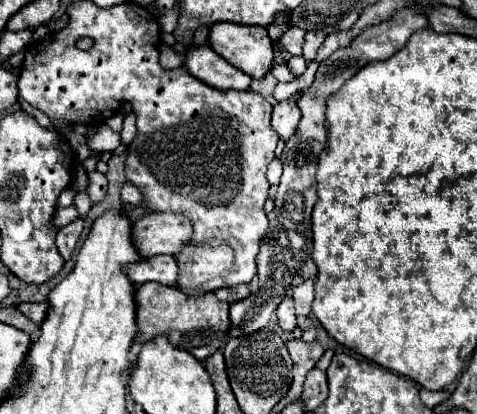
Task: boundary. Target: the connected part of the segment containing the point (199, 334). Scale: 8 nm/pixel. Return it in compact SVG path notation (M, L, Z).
M143 284L137 288L137 322L139 322L139 338L137 342L145 344L153 340L155 336L167 334L171 342L193 354L197 360L209 358L213 352L225 346L231 318L229 318L229 304L215 298L213 292L207 292L205 296L189 296L181 292L179 288L169 288L163 284Z

